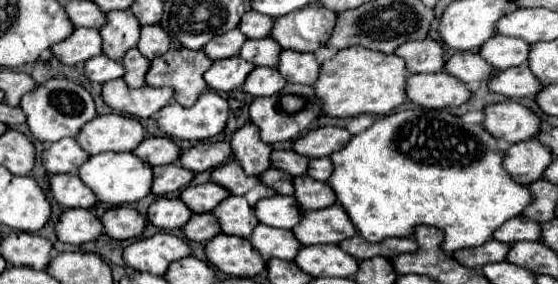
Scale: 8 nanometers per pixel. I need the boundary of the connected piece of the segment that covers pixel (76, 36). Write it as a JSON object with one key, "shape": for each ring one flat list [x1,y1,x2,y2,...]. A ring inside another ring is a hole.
{"shape":[[74,29,70,37,52,45,50,51,64,65,78,65,102,53,102,39,96,29]]}

